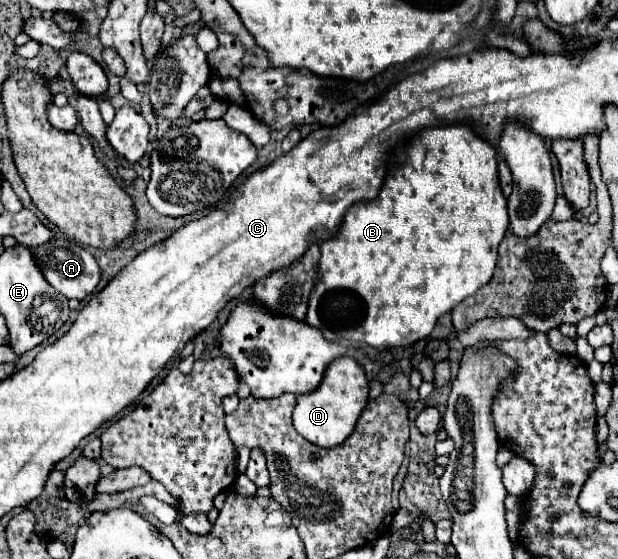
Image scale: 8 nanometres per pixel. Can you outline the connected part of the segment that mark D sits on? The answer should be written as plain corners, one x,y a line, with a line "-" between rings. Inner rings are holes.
349,356
335,358
325,370
321,386
317,386
313,394
297,396
297,406
293,410
293,426
305,440
317,446
323,448
339,446
355,430
355,422
363,412
363,408
367,406
367,400
369,400
369,382
365,378
363,366

